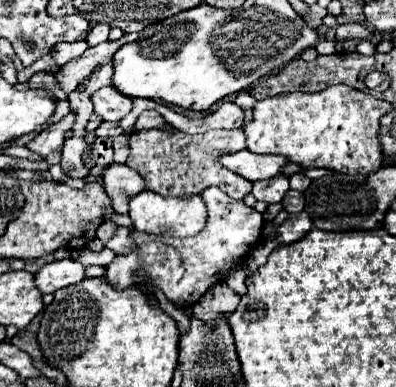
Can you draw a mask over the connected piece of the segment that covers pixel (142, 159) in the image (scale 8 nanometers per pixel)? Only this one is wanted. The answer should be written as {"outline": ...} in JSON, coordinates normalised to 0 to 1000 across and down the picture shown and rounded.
{"outline":[[[343,336],[328,346],[323,429],[369,470],[374,491],[409,506],[510,501],[525,481],[551,481],[581,512],[611,517],[636,491],[636,470],[556,424],[556,408],[621,382],[616,336],[525,336],[515,346],[465,346],[455,336]]]}

